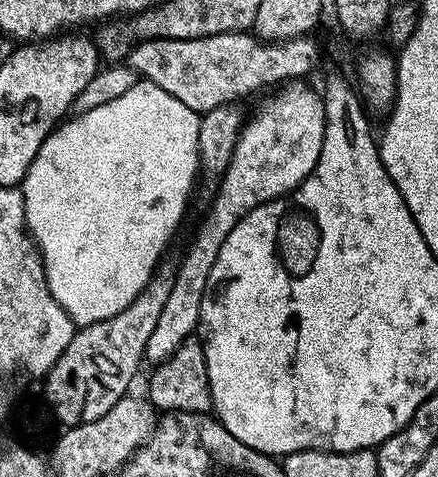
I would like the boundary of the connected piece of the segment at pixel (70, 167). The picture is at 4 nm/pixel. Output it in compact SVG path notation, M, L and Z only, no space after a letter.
M140 79L119 99L113 99L111 103L102 103L102 107L94 107L94 111L77 113L71 119L57 125L42 143L34 163L28 168L28 173L22 182L24 218L28 224L28 232L31 233L32 240L36 242L36 248L40 251L50 295L54 295L56 302L63 307L66 315L70 315L76 326L93 325L95 321L105 321L118 315L118 311L126 311L126 307L130 307L130 303L134 303L134 299L138 299L138 295L150 283L152 274L155 273L157 265L161 264L165 256L163 253L167 251L168 244L176 233L176 228L184 221L184 212L188 209L188 196L191 195L192 184L200 173L198 159L200 119L201 114L190 111L190 107L186 107L182 99L174 99L174 95L162 91L162 87Z

